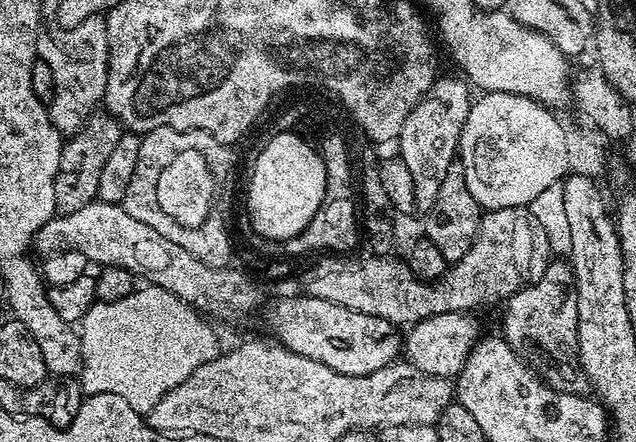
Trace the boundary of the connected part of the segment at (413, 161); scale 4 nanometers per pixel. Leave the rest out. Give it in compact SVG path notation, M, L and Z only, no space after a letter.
M438 75L429 85L429 91L417 101L407 122L403 122L399 137L399 155L407 162L411 182L415 186L416 211L424 214L431 210L439 185L447 178L447 170L455 163L461 146L461 131L467 122L471 103L471 88L464 79Z

